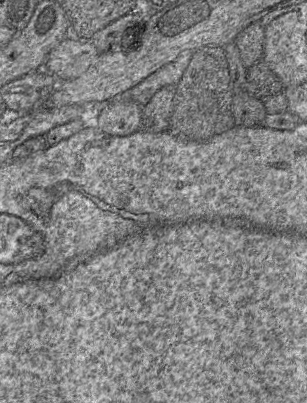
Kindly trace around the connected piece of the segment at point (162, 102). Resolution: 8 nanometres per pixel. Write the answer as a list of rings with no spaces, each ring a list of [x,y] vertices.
[[[165,86],[154,94],[142,108],[139,130],[149,133],[167,130],[174,94],[175,86]]]

